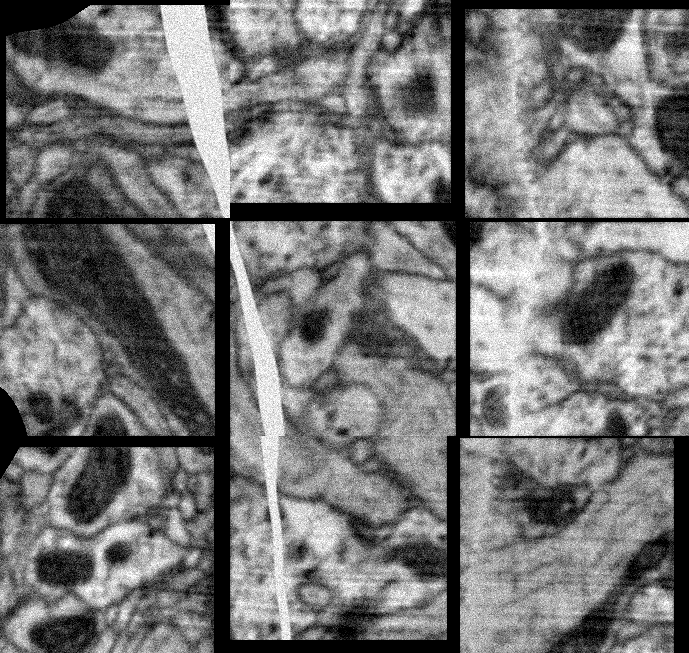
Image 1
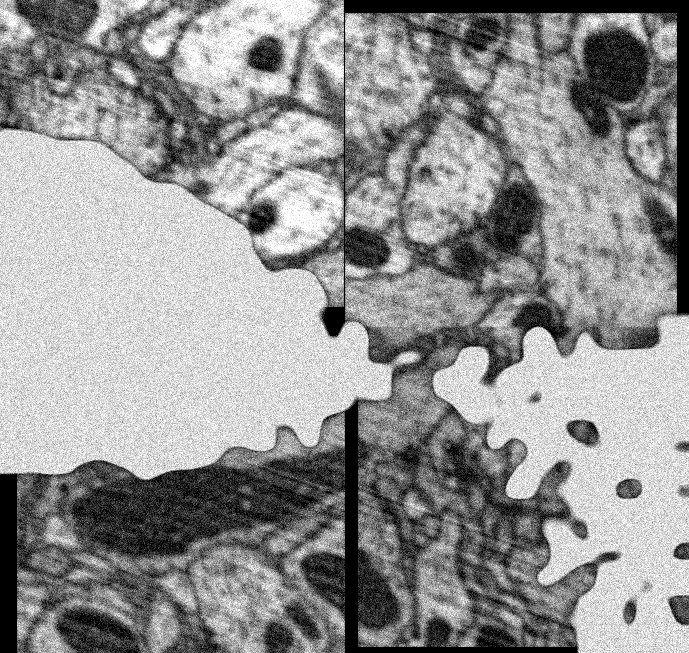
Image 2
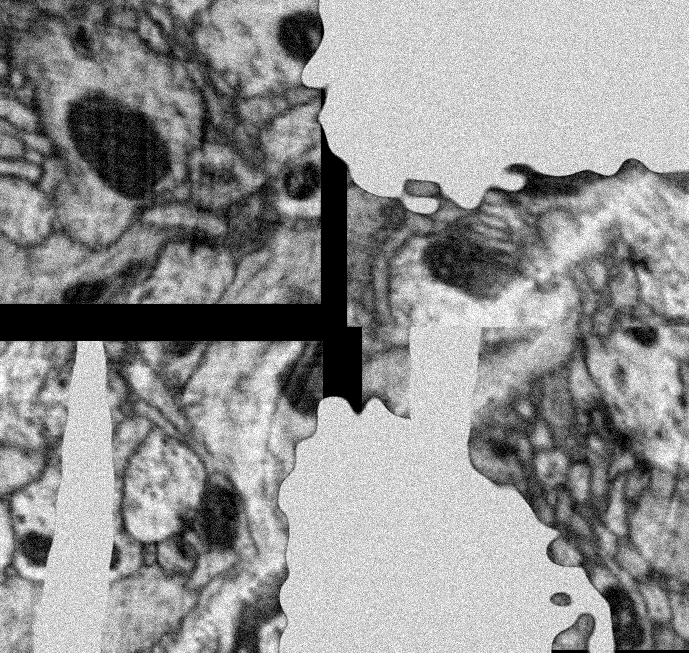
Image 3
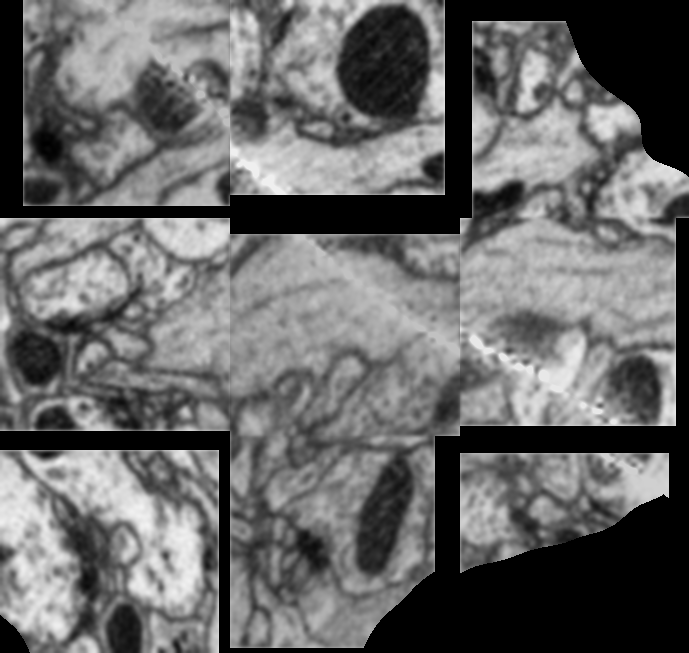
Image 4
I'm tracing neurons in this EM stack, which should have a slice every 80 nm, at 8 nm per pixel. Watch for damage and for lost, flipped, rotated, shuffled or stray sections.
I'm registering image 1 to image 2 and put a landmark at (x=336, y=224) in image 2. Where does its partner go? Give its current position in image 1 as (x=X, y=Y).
(x=480, y=370)

